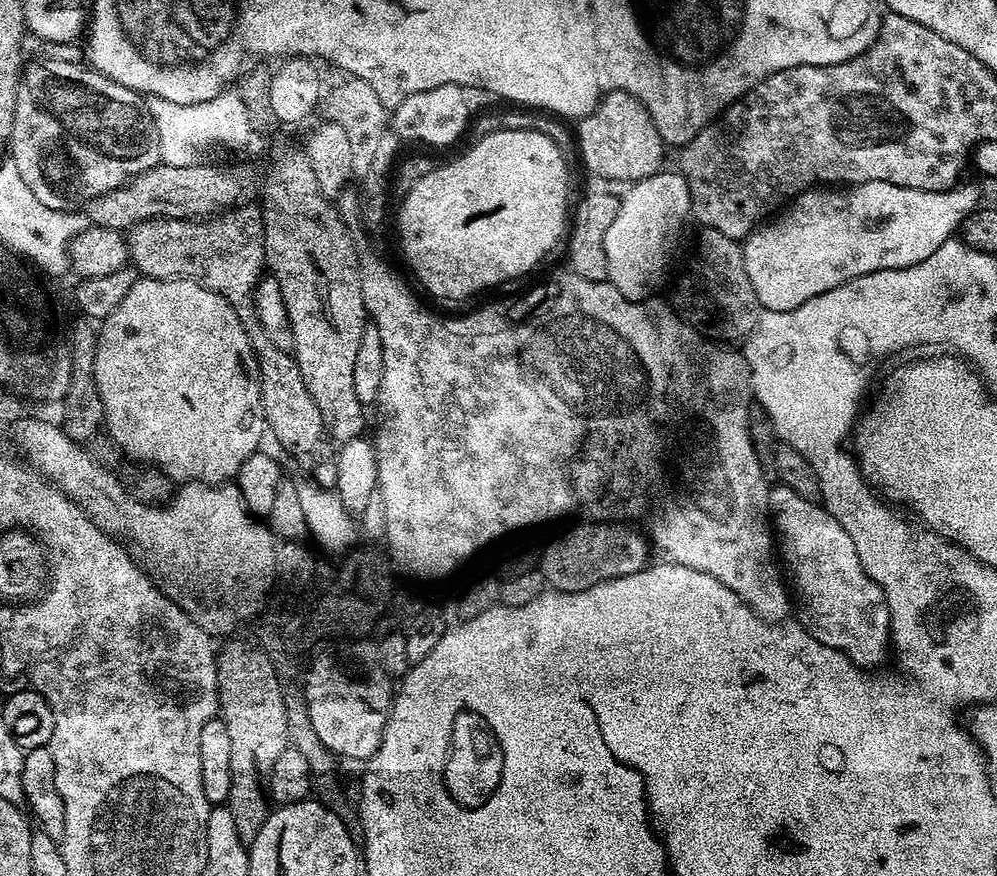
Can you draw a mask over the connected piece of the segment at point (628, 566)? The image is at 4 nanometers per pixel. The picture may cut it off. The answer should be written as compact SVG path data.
M580 522L584 524L572 524L569 528L561 530L557 536L552 536L544 544L540 552L538 563L544 571L544 579L555 591L577 592L586 590L598 582L606 582L610 578L622 578L626 574L641 572L649 567L648 548L649 541L645 533L639 527L628 522Z

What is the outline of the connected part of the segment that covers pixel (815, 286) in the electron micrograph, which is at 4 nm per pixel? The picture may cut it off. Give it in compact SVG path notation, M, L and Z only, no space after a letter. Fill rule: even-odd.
M885 180L851 186L813 186L800 193L779 215L757 228L743 245L750 280L767 311L794 310L810 302L810 298L826 294L826 290L834 290L854 278L862 278L862 274L909 268L918 262L926 262L938 246L957 235L964 220L981 204L979 186L967 182L944 192L894 186Z

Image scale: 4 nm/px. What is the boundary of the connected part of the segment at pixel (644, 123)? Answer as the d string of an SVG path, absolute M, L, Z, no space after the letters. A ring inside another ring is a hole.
M611 92L600 99L600 104L589 116L579 117L580 129L575 129L574 139L578 156L589 173L621 182L635 182L650 178L665 167L664 139L650 118L650 110L625 92Z

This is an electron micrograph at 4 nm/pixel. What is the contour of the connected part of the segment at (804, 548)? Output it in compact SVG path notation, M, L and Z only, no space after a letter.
M777 483L770 492L770 516L782 545L783 563L786 568L788 563L788 568L792 571L790 588L794 593L794 604L798 612L800 608L799 623L804 631L809 632L818 642L822 642L822 646L845 652L858 668L873 670L872 668L878 667L887 656L889 659L892 615L886 602L886 594L882 594L878 582L874 582L867 568L862 566L850 534L846 534L839 520L834 519L827 508L817 501L802 498L802 494L796 494L781 483Z

